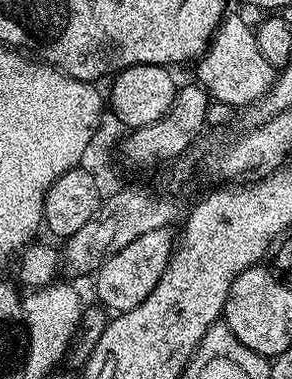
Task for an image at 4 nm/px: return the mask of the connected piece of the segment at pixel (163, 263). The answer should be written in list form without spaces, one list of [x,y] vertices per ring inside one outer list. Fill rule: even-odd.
[[[172,227],[150,230],[147,234],[142,234],[140,238],[135,238],[119,254],[111,254],[107,262],[96,272],[97,296],[100,307],[113,314],[120,314],[127,310],[135,310],[143,298],[147,298],[155,290],[159,278],[167,270],[170,258],[173,257],[175,247],[175,232]]]

